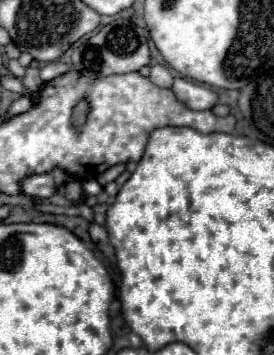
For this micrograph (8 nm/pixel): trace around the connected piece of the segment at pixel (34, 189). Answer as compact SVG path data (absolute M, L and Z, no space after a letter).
M50 173L44 175L32 175L26 177L24 181L20 181L20 193L28 195L28 197L38 197L38 199L46 199L56 191L54 187L54 179Z

